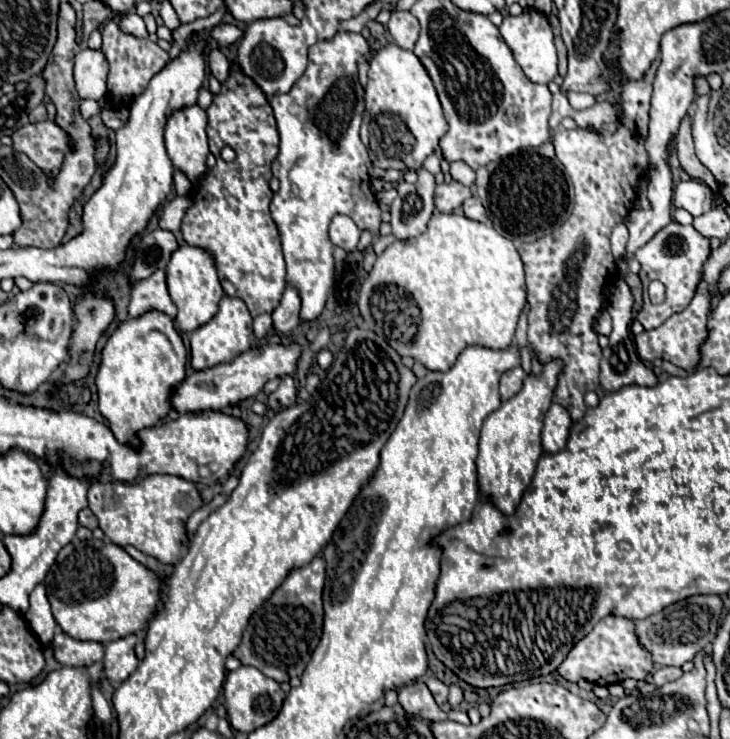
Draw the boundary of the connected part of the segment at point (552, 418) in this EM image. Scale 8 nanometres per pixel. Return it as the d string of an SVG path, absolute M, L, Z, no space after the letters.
M552 404L550 410L544 416L544 428L542 428L542 448L546 450L562 450L566 446L566 438L572 426L572 418L568 410L560 404Z

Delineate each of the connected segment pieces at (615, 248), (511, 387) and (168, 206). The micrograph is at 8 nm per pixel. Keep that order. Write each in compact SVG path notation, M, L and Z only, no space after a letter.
M618 224L614 228L610 240L612 240L612 254L614 254L614 258L616 260L622 258L622 254L626 252L626 244L628 244L628 230L626 230L626 226L624 224Z
M514 368L502 374L500 378L500 398L512 398L520 388L522 388L522 378L524 378L524 370L522 368Z
M176 196L174 200L166 202L158 214L158 228L170 230L176 234L176 238L182 242L182 232L180 232L180 222L184 212L190 208L190 198L188 196Z

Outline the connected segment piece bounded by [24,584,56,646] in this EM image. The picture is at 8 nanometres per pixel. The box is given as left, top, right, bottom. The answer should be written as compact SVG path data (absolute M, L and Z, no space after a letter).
M36 586L36 590L30 594L30 608L24 612L24 620L28 622L30 630L38 636L38 640L46 646L52 642L52 634L56 628L56 622L50 612L50 604L44 592L44 586Z

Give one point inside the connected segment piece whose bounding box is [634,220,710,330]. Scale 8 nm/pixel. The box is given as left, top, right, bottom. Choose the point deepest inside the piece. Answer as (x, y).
(675, 256)

